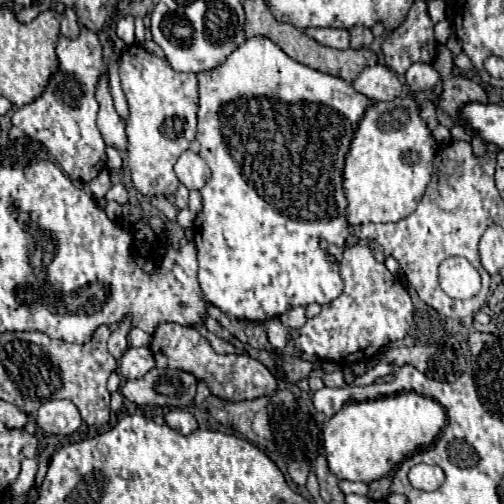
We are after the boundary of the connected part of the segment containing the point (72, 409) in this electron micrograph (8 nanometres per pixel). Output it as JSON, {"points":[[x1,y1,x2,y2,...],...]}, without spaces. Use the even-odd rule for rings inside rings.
{"points":[[68,399,46,401,38,409,36,417,36,425,52,435,70,435,80,427,80,423,82,423,80,411]]}

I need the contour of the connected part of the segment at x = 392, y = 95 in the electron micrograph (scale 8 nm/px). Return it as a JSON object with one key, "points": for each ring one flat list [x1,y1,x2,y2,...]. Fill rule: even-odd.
{"points":[[374,65,364,69,352,85,356,91,376,101,394,101,396,97,400,97,402,91,402,83,398,75,386,65]]}

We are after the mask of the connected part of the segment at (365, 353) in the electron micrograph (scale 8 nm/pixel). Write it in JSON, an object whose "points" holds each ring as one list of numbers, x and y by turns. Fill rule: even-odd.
{"points":[[346,247,340,271,344,279,342,295,326,303,318,317,306,321,306,325,298,331,296,347,308,355,350,365,370,359,390,341,404,339,413,322,414,306,404,285,398,283,384,263,374,259,368,247]]}

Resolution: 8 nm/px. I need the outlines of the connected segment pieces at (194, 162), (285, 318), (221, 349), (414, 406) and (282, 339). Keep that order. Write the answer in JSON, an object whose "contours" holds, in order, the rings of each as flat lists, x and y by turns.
{"contours":[[[190,149,178,157,178,161,174,165,174,173,182,185,186,185,188,189,198,189,198,191,206,185,206,181,210,177,210,169,208,169,206,161]],[[296,307,296,309,288,311,288,313,284,313,280,317,280,321,292,331,300,329,300,325,304,325,304,321,306,321,306,307]],[[194,325,194,327,210,341,210,345,214,347,214,351,218,351,218,353,242,353,242,351,238,351,234,345,230,345,228,341,220,339,220,337,216,337,216,335,212,335,204,325]],[[400,393,374,401,348,403,328,421,328,427,322,431,328,467,338,479,362,481,368,485,386,477,412,453,412,449,416,451,418,447,430,445,444,423,446,417,440,405,418,393]],[[270,319,270,321,266,321,264,327,266,327,266,331,268,331,268,339,270,339,270,343,272,343,278,351,282,351,284,345,286,345,286,339,288,339,288,329,286,329,278,319]]]}

